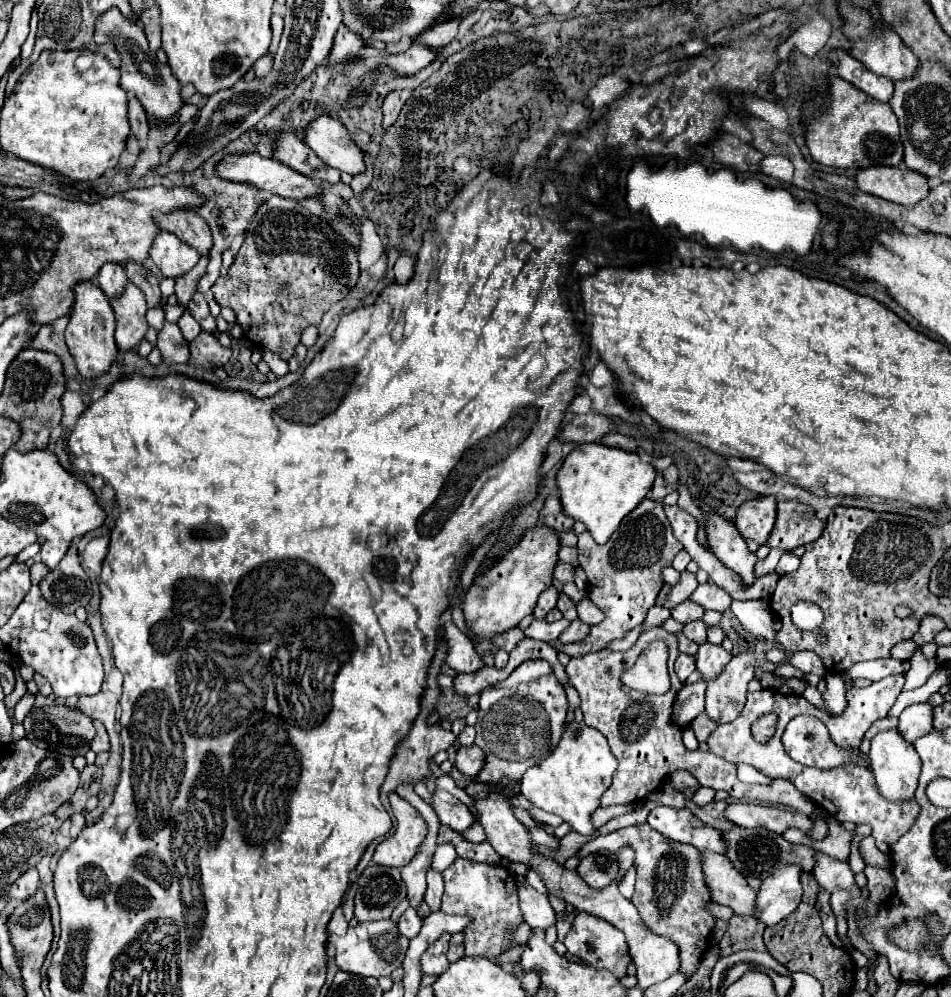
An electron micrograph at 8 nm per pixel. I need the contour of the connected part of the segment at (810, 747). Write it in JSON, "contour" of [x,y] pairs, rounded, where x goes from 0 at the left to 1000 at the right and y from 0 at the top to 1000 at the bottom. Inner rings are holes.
{"contour":[[[839,717],[826,727],[822,747],[833,761],[839,761],[839,765],[850,769],[875,771],[879,767],[887,767],[887,763],[913,767],[911,755],[887,755],[887,751],[879,751],[871,739],[871,733],[866,731],[866,725],[852,717]]]}

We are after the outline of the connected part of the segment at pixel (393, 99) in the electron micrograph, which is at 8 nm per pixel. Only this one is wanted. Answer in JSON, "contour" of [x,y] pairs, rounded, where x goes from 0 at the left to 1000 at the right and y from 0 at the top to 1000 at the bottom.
{"contour":[[[431,89],[408,93],[408,97],[404,99],[404,105],[402,105],[402,111],[404,111],[404,121],[402,121],[402,125],[404,125],[404,129],[408,129],[410,125],[416,123],[419,115],[421,115],[421,109],[423,109],[423,105],[427,103],[427,99],[429,99],[431,95],[433,95]]]}

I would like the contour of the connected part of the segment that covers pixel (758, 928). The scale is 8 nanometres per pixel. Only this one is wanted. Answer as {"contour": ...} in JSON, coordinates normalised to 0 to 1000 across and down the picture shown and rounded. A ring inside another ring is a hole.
{"contour":[[[772,918],[766,924],[766,932],[763,932],[761,940],[757,942],[757,960],[763,960],[763,958],[780,954],[780,952],[805,954],[805,948],[801,946],[803,932],[805,932],[805,928],[801,928],[801,924],[795,920]]]}

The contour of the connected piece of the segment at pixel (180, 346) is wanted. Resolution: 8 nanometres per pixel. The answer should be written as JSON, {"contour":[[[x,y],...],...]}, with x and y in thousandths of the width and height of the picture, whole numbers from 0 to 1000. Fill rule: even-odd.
{"contour":[[[175,324],[172,330],[166,334],[166,344],[170,362],[172,364],[196,364],[198,362],[198,342],[191,338],[185,324]]]}

